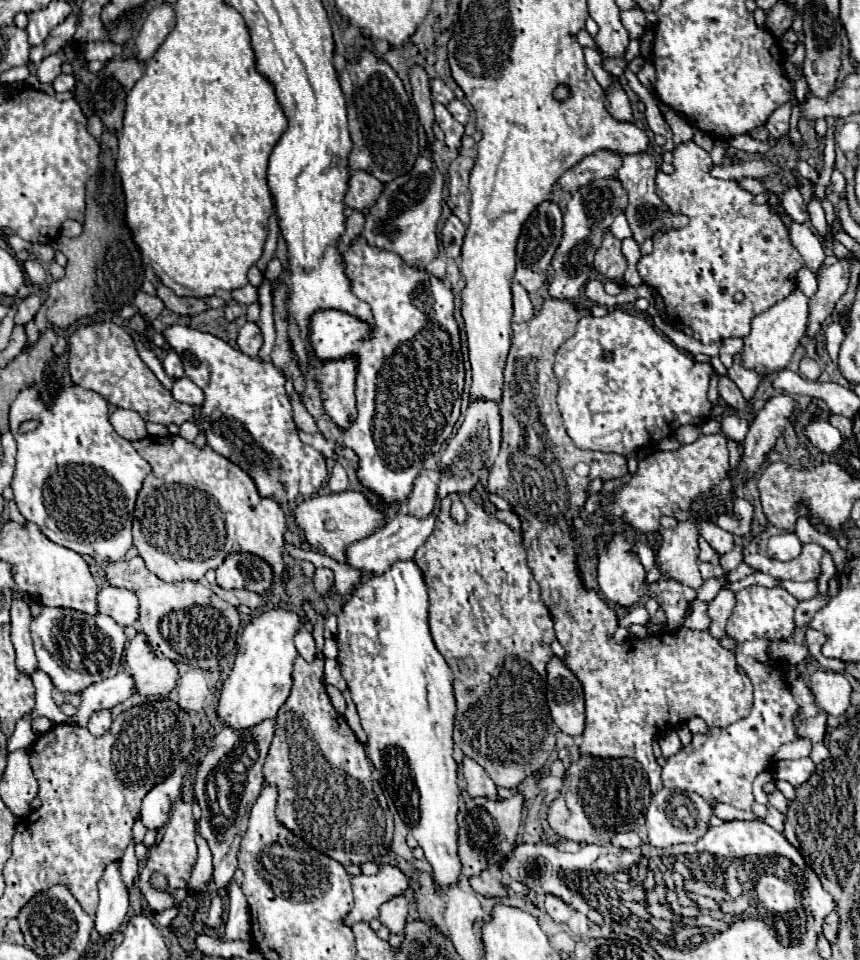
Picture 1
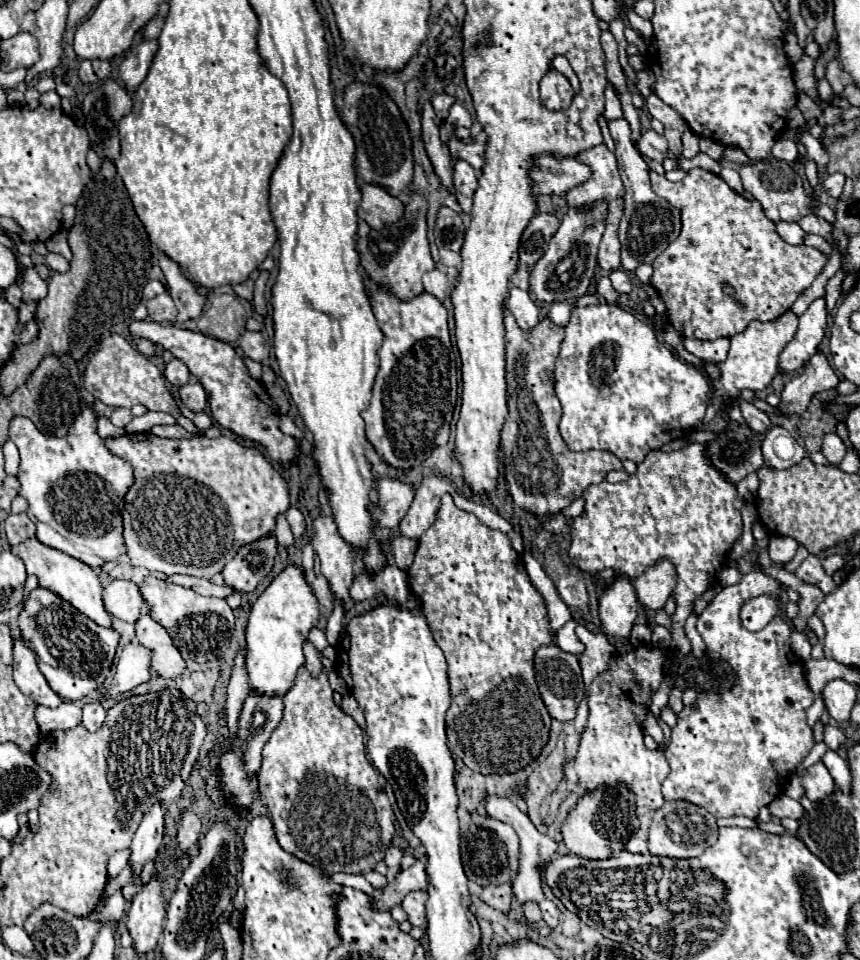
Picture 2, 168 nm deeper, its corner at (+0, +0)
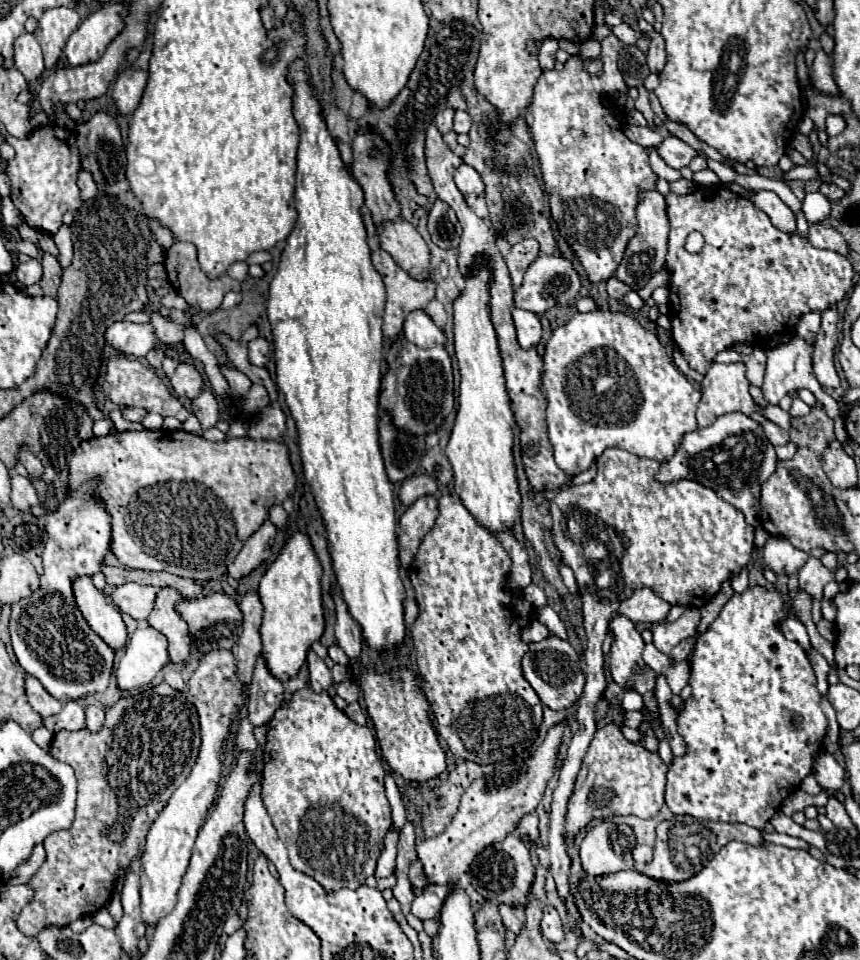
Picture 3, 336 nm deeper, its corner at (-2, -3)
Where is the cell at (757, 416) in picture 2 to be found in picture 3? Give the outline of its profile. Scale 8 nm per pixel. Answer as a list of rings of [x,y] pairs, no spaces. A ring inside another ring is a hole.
[[[764,422],[762,426],[764,426],[764,434],[768,436],[768,440],[770,440],[774,446],[784,446],[784,444],[788,444],[790,436],[788,436],[786,430],[782,430],[780,426],[776,426],[776,424],[772,424],[772,422]]]

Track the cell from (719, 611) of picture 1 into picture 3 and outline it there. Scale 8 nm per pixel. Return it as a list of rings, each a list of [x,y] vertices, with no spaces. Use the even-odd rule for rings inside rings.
[[[756,586],[756,588],[748,588],[744,594],[734,594],[722,608],[718,618],[710,624],[710,628],[696,638],[694,654],[690,658],[690,680],[688,680],[692,694],[684,704],[684,712],[678,716],[678,732],[686,740],[688,752],[682,758],[674,758],[666,782],[666,804],[674,814],[688,814],[698,820],[714,820],[714,822],[742,822],[762,830],[764,824],[778,812],[782,800],[790,792],[794,792],[800,786],[800,782],[812,772],[814,758],[824,748],[828,720],[820,708],[820,692],[816,688],[814,668],[804,648],[798,642],[790,642],[784,638],[782,630],[776,626],[780,618],[784,618],[784,598],[780,596],[780,592]]]

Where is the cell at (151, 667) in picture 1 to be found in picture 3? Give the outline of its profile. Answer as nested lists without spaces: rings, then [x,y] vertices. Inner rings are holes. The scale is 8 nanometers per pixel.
[[[162,588],[156,596],[156,606],[148,618],[148,624],[160,630],[168,638],[168,652],[172,662],[186,662],[190,654],[190,634],[176,606],[186,600],[176,588]]]

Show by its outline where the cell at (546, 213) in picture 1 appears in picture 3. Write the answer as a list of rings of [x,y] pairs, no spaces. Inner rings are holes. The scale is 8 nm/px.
[[[526,238],[524,242],[512,246],[508,250],[508,254],[504,256],[504,262],[510,270],[510,276],[512,276],[512,284],[514,288],[518,288],[522,284],[522,278],[524,278],[524,272],[526,268],[538,258],[538,242],[532,240],[532,238]]]

